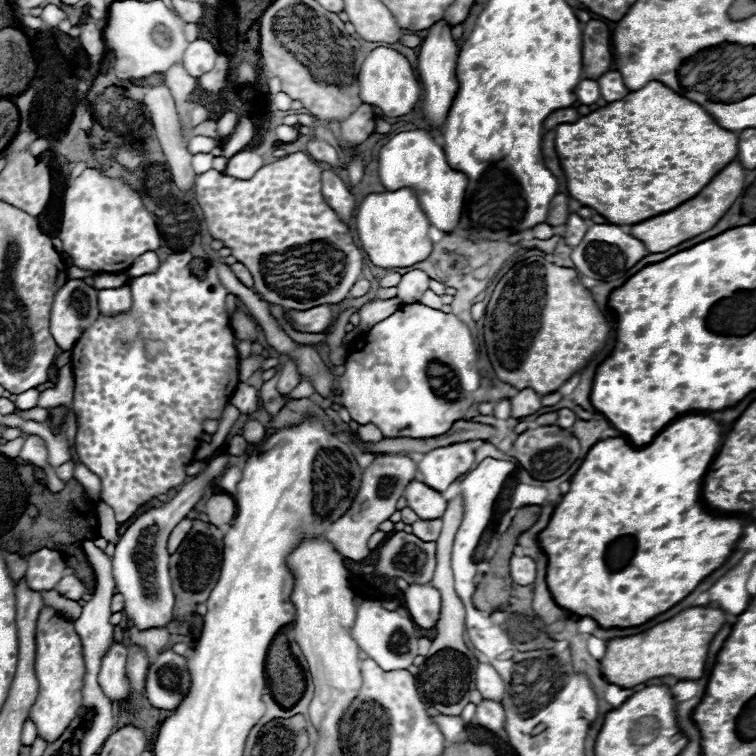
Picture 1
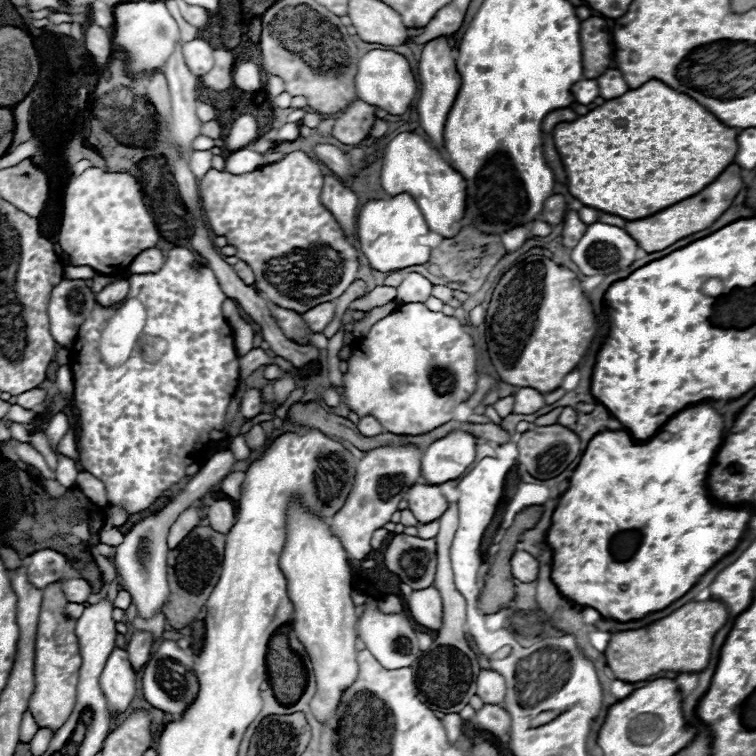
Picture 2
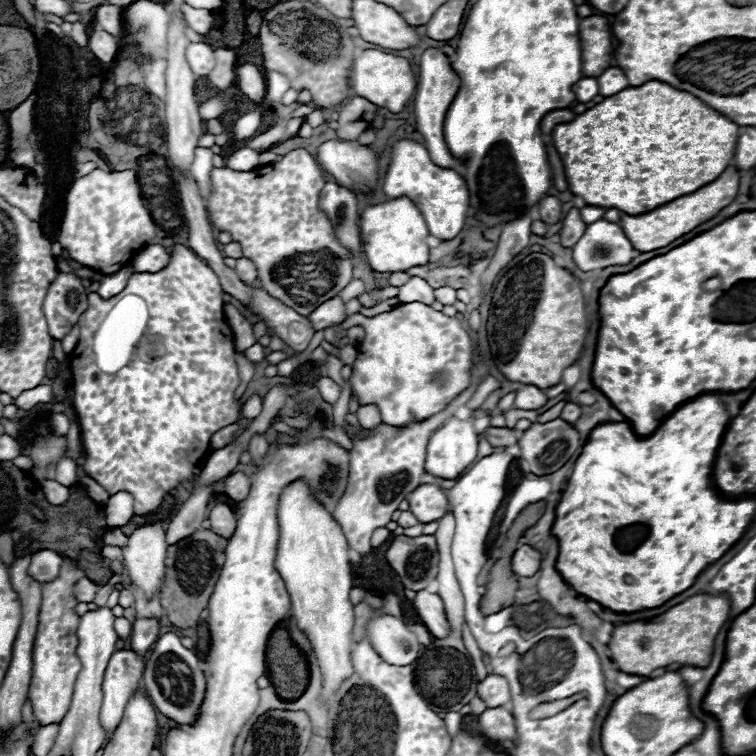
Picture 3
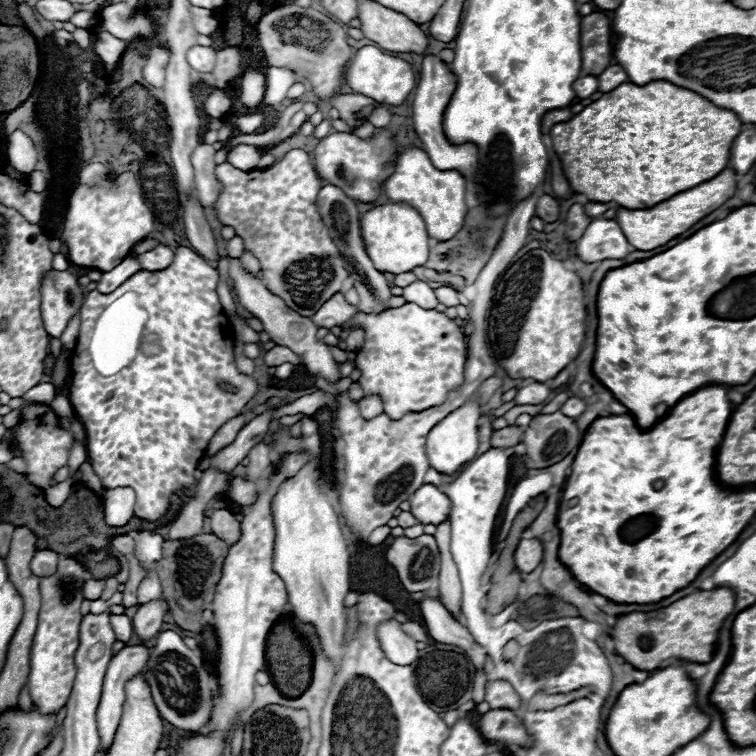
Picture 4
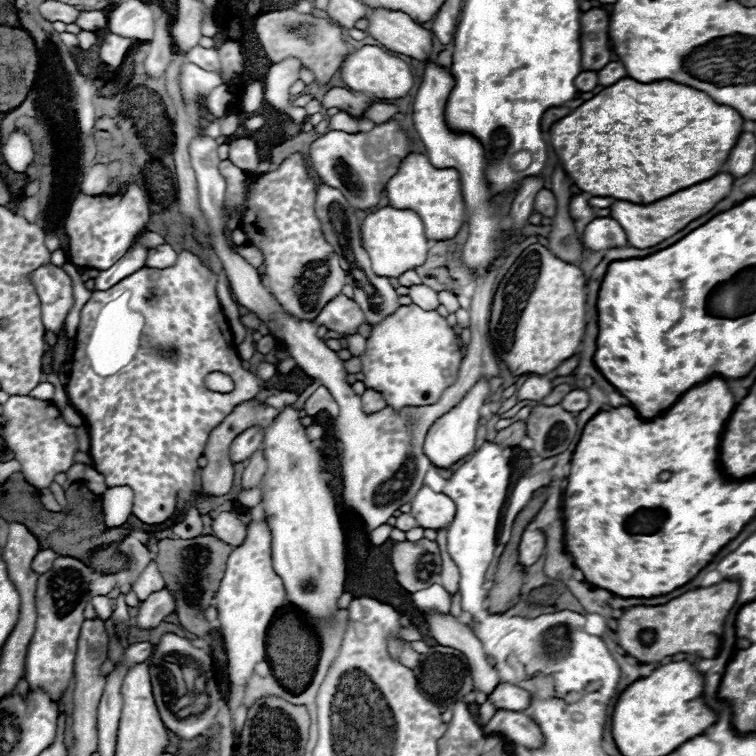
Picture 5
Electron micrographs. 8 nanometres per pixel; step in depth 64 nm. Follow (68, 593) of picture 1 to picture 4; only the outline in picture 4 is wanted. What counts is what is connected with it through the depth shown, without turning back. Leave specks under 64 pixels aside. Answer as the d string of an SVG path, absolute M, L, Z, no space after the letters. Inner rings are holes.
M86 580L82 594L88 600L96 600L104 592L104 586L106 586L106 580Z

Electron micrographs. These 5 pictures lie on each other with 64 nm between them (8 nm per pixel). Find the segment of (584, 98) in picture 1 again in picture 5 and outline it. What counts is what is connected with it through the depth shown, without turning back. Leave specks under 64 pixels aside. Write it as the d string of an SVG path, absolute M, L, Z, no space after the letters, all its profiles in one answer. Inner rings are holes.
M582 70L582 72L576 76L576 82L574 82L574 86L576 86L580 92L590 92L596 84L598 84L598 74L596 74L594 70Z

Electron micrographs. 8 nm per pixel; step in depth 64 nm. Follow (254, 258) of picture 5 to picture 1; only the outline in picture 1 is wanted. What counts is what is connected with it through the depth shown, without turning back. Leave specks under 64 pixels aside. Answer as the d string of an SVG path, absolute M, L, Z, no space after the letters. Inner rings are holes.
M236 262L236 264L232 264L230 268L232 268L232 272L240 278L240 282L244 282L244 286L248 286L248 288L252 286L252 282L254 282L254 280L252 280L252 274L250 274L250 270L248 270L244 264Z

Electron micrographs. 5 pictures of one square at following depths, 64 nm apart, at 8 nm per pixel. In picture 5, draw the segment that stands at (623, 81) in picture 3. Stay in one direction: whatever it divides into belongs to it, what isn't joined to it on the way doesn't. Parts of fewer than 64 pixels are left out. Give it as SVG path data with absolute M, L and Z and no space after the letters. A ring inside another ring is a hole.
M614 60L614 62L608 62L608 66L604 66L602 70L598 70L598 80L602 86L610 86L614 82L618 82L620 78L626 76L626 68L620 60Z

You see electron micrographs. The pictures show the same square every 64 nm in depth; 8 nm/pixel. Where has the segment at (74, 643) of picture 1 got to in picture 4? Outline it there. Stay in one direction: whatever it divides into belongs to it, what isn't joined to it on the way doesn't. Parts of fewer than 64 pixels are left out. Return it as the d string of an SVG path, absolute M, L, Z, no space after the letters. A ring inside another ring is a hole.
M60 558L58 568L54 574L40 578L40 614L38 614L38 628L32 640L30 650L30 674L28 674L28 690L32 702L40 708L42 714L58 712L66 706L68 696L72 692L76 664L74 654L78 648L78 630L80 630L80 604L84 600L82 586L92 578L92 574L72 558Z

